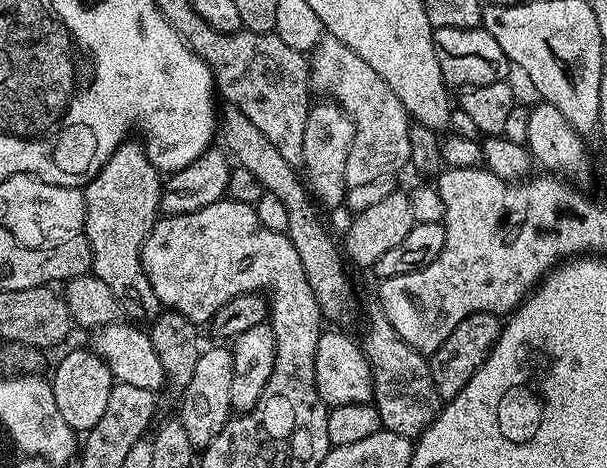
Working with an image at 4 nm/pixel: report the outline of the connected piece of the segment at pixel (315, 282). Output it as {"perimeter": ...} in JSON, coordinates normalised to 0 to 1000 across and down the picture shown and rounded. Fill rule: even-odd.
{"perimeter":[[[369,218],[364,229],[364,297],[366,288],[369,306],[366,312],[382,333],[387,329],[394,338],[392,355],[410,361],[410,370],[427,380],[435,406],[450,412],[450,421],[456,421],[471,438],[476,481],[470,500],[489,532],[496,566],[502,566],[502,592],[522,635],[522,652],[532,667],[532,679],[544,688],[547,682],[552,688],[547,692],[565,694],[585,665],[585,626],[578,618],[578,596],[565,573],[568,545],[560,521],[558,528],[552,521],[550,511],[532,489],[530,476],[519,462],[519,442],[512,436],[514,419],[494,368],[479,357],[476,344],[463,335],[463,327],[456,327],[455,314],[437,295],[437,284],[430,284],[430,276],[423,276],[423,267],[417,267],[417,259],[410,259],[410,250],[404,250],[397,233],[390,233],[390,224],[376,218]]]}

